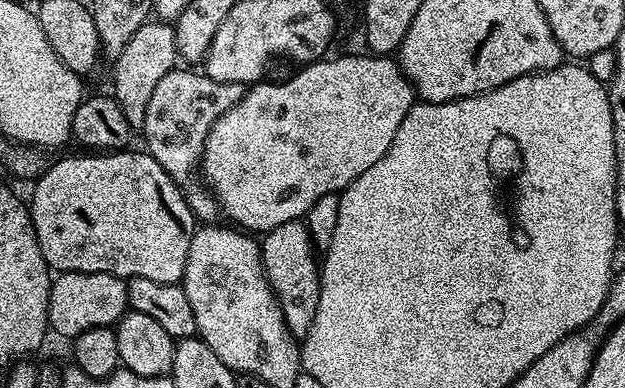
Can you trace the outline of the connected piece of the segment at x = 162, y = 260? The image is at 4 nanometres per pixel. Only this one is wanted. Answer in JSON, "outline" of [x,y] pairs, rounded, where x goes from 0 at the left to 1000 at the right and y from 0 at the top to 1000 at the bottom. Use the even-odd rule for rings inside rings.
{"outline":[[[166,389],[158,399],[134,399],[141,405],[102,405],[98,415],[85,412],[77,433],[58,459],[48,515],[48,546],[54,595],[61,606],[61,637],[67,637],[67,657],[74,668],[78,696],[91,706],[99,704],[168,704],[184,714],[221,719],[243,719],[246,729],[261,735],[285,735],[294,722],[298,698],[298,657],[304,657],[304,616],[317,588],[317,572],[309,559],[304,534],[298,523],[288,479],[275,456],[248,415],[235,389],[211,394],[213,389]]]}

